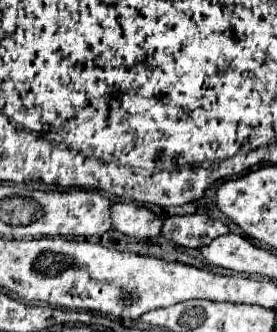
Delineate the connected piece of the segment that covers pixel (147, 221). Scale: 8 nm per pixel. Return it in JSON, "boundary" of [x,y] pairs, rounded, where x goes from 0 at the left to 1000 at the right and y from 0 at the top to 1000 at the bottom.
{"boundary":[[[419,608],[401,617],[401,690],[495,720],[545,720],[581,702],[588,660],[552,636],[487,611]]]}

